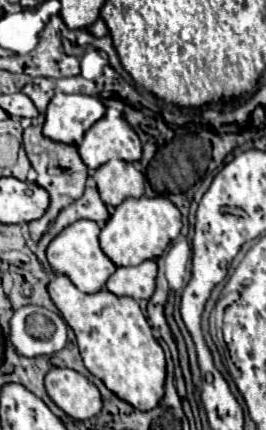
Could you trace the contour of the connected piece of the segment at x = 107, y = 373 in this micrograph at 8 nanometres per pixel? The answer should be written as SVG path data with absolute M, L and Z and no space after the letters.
M54 275L48 283L48 293L66 323L76 333L86 369L94 377L102 379L112 393L128 401L132 407L140 411L154 409L164 395L166 361L138 301L132 297L118 297L108 289L84 293L66 275Z

